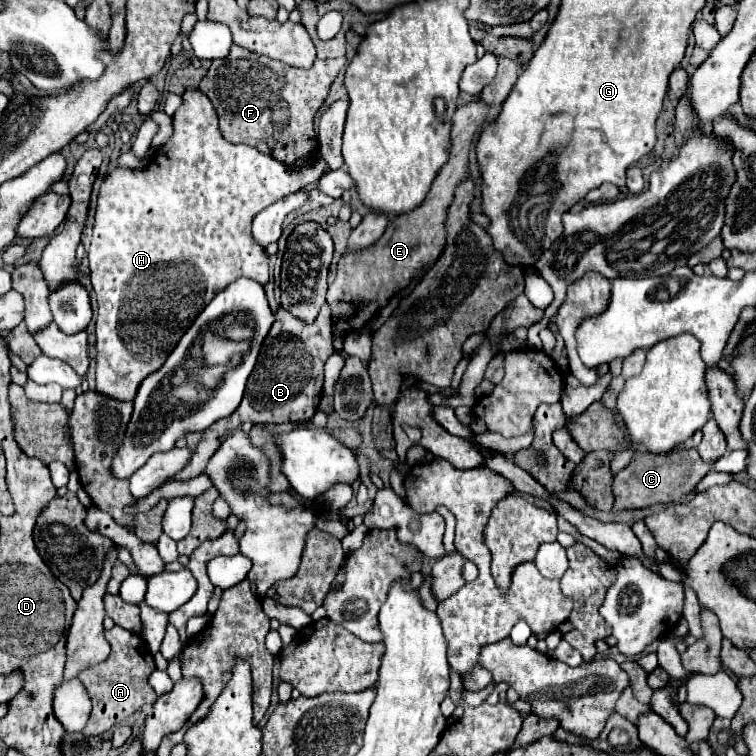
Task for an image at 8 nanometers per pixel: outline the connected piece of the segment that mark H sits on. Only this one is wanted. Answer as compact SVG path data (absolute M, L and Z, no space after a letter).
M187 89L183 93L183 103L181 107L175 111L173 115L173 125L175 125L175 133L173 137L161 147L161 155L155 155L145 169L113 169L105 181L101 183L101 191L97 197L97 211L95 211L95 225L93 225L93 237L91 237L91 247L89 247L89 267L91 267L91 283L93 289L97 293L97 321L96 321L96 391L103 395L111 395L113 399L123 399L123 401L133 401L139 383L145 379L145 375L157 371L165 359L169 357L169 353L175 349L175 345L179 343L179 339L183 337L183 333L191 327L191 323L197 319L197 315L209 305L209 301L223 291L229 283L233 283L239 277L249 277L255 279L257 283L265 285L269 281L269 257L265 253L263 247L259 247L253 239L251 239L251 221L257 213L261 213L263 209L267 209L269 205L277 203L279 199L285 199L287 195L299 191L301 187L307 187L311 183L315 183L325 171L327 171L327 163L325 159L315 153L315 157L311 159L299 159L295 165L283 165L277 159L273 159L271 155L261 153L259 149L251 147L251 145L231 145L229 141L225 141L219 133L217 127L217 111L213 109L213 103L207 99L207 95L203 95L197 89Z

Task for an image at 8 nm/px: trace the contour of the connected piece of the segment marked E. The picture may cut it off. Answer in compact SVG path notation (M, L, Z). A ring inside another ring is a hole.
M483 99L459 105L455 111L455 123L451 131L449 161L435 177L435 183L431 185L431 191L427 193L427 199L421 203L421 207L409 211L407 215L399 215L399 219L393 219L373 247L367 247L355 255L345 253L341 257L337 265L337 277L327 291L327 303L331 303L333 333L359 329L363 323L371 319L375 311L385 307L389 299L397 295L419 273L419 269L425 263L435 261L441 255L447 241L447 209L453 203L457 185L469 177L469 149L473 145L475 135L481 133L485 125L487 113L489 105Z

